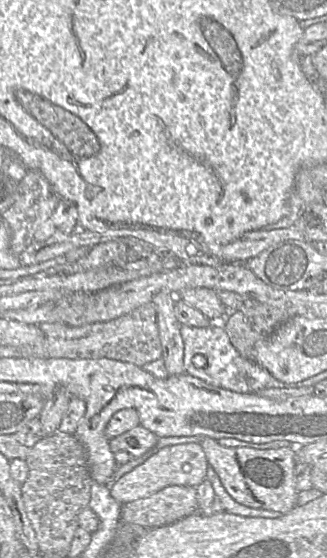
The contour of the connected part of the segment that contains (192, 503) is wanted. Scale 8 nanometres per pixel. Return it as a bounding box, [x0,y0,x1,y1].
[120,486,198,529]

